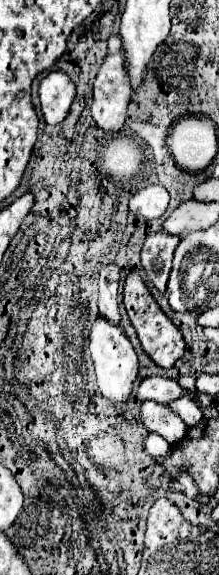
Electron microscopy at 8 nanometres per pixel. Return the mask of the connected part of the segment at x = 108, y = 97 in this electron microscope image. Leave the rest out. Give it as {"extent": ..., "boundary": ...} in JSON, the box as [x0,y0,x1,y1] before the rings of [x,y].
{"extent":[91,48,133,132],"boundary":[[[125,48],[115,54],[107,54],[93,86],[91,114],[99,128],[117,132],[127,118],[127,104],[133,90],[129,88],[129,76],[125,76]]]}

